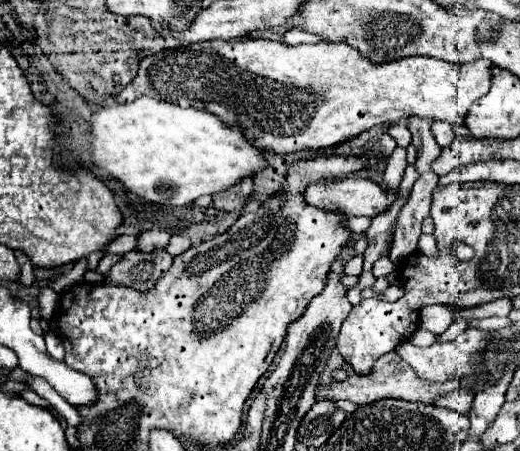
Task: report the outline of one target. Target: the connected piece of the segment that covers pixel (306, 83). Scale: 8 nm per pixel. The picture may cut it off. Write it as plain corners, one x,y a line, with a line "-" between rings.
239,39
239,41
205,41
205,43
193,43
187,49
175,49
175,51
159,51
155,55
149,55
141,61
139,65
139,73
137,77
119,93
115,95
117,103
129,103
135,101
141,95
153,97
157,95
157,99
161,101
171,101
175,105
185,105
185,107
195,107
195,109
205,109
209,113
215,113
221,121
227,121
229,125
243,125
247,137
251,137
251,143
255,143
255,147
259,149
267,149
273,153
291,153
291,151
299,151
299,149
325,149
325,147
333,147
339,145
347,139
357,137
363,131
369,131
377,125
389,125
389,123
397,123
401,119
407,117
421,117
421,119
429,119
429,121
447,121
451,125
457,123
465,123
465,117
469,113
469,107
473,105
473,101
477,101
479,97
489,93
491,87
491,67
493,63
487,59
475,59
471,63
447,63
441,59
433,59
433,57
423,57
423,55
413,55
413,57
403,57
403,59
395,59
389,63
371,63
371,59
363,57
357,49
353,49
351,45
347,45
345,41
341,43
331,43
331,41
319,41
315,45
287,45
283,41
267,41
267,39

